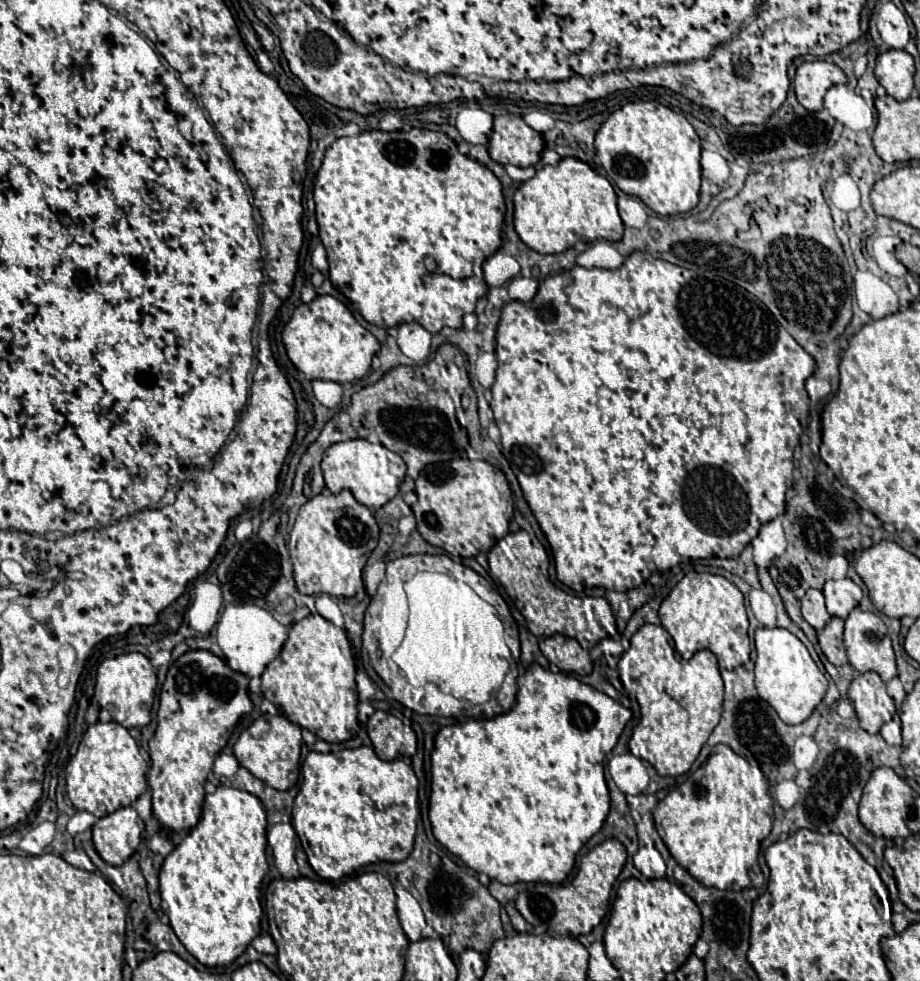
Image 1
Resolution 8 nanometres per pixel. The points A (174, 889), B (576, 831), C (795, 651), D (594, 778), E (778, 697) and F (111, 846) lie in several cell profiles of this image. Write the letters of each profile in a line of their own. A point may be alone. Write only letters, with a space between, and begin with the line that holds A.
A
B D
C E
F

